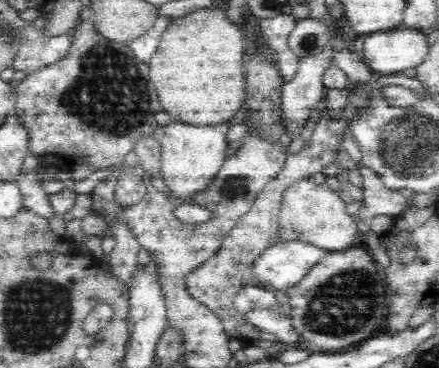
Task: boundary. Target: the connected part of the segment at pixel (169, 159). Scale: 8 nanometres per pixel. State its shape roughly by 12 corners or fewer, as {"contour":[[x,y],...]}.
{"contour":[[221,124],[163,125],[160,175],[173,203],[192,202],[221,168],[229,129]]}

